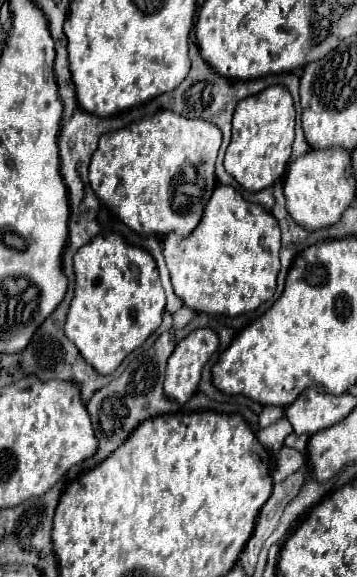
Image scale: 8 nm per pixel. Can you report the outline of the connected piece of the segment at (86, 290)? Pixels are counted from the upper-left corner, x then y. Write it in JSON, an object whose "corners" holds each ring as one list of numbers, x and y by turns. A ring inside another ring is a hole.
{"corners":[[99,233,91,243,81,247,73,257,75,271,75,295,65,321,65,337,81,351,83,359,97,373,113,373,119,363,137,349,159,325,165,311,165,291,159,281,157,263,151,253,143,247,127,245,127,241,117,233]]}

